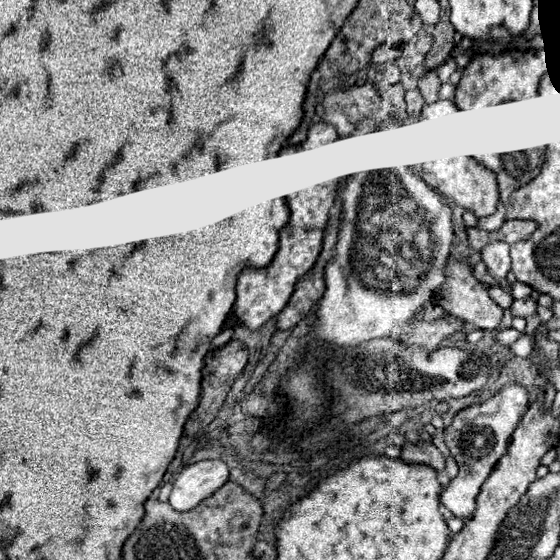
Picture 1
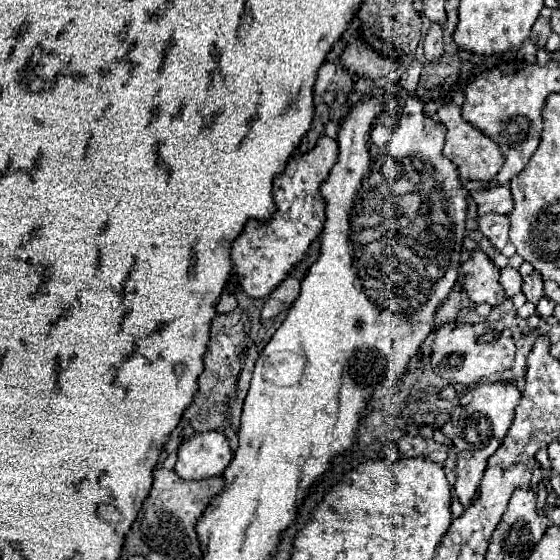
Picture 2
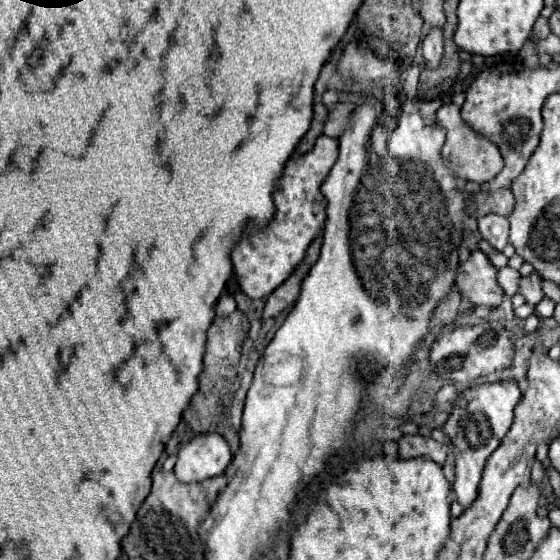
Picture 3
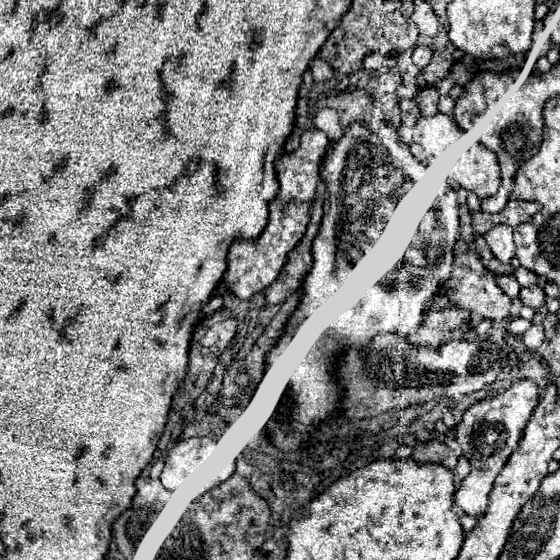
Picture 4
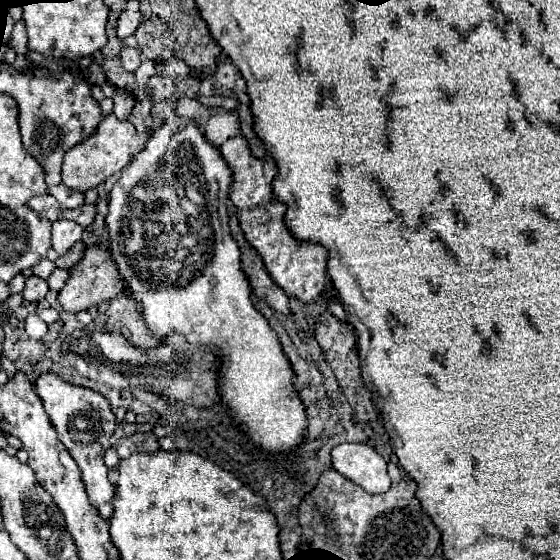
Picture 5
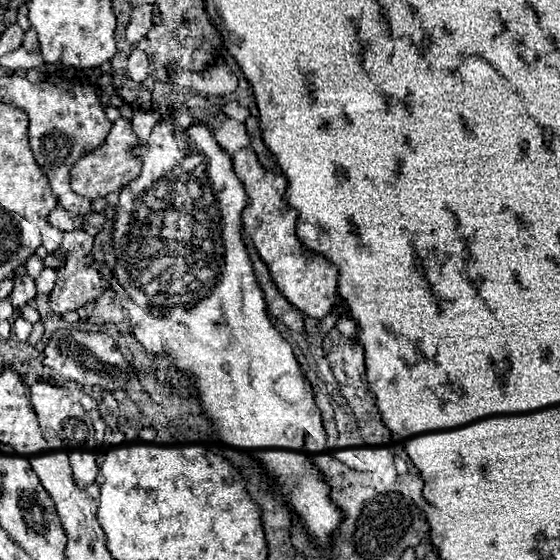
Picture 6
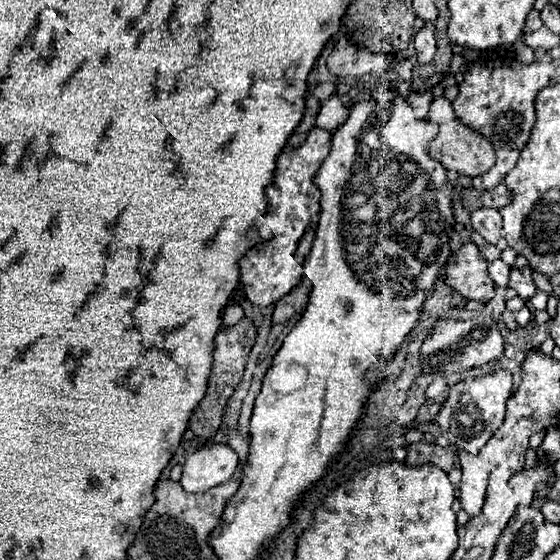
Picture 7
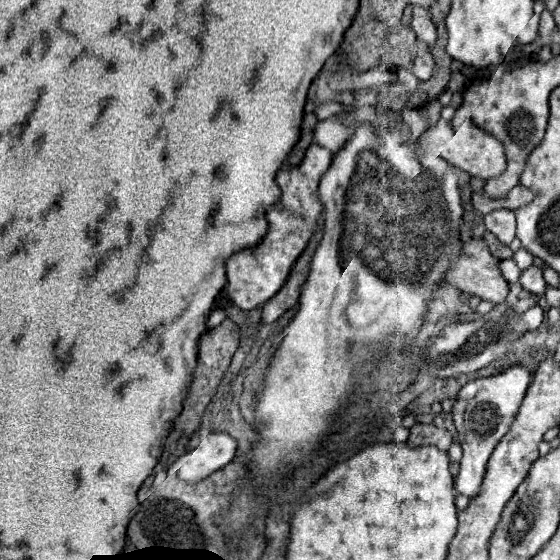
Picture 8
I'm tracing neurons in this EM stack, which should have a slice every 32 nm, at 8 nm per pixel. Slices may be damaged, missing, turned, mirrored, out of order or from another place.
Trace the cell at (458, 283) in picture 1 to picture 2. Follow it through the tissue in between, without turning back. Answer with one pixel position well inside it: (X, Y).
(481, 278)

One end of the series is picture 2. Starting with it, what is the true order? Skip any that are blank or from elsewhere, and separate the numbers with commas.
2, 3, 7, 6, 8, 5, 4, 1

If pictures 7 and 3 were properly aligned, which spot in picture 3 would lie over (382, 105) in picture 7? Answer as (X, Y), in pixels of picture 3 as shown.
(389, 112)

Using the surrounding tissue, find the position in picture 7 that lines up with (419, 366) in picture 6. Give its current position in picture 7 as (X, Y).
(158, 353)

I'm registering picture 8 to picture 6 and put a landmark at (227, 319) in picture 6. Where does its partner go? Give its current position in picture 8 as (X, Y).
(350, 296)

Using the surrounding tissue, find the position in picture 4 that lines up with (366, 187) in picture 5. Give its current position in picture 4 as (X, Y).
(189, 184)

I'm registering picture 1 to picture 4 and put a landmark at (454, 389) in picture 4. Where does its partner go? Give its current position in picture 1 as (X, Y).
(444, 393)

